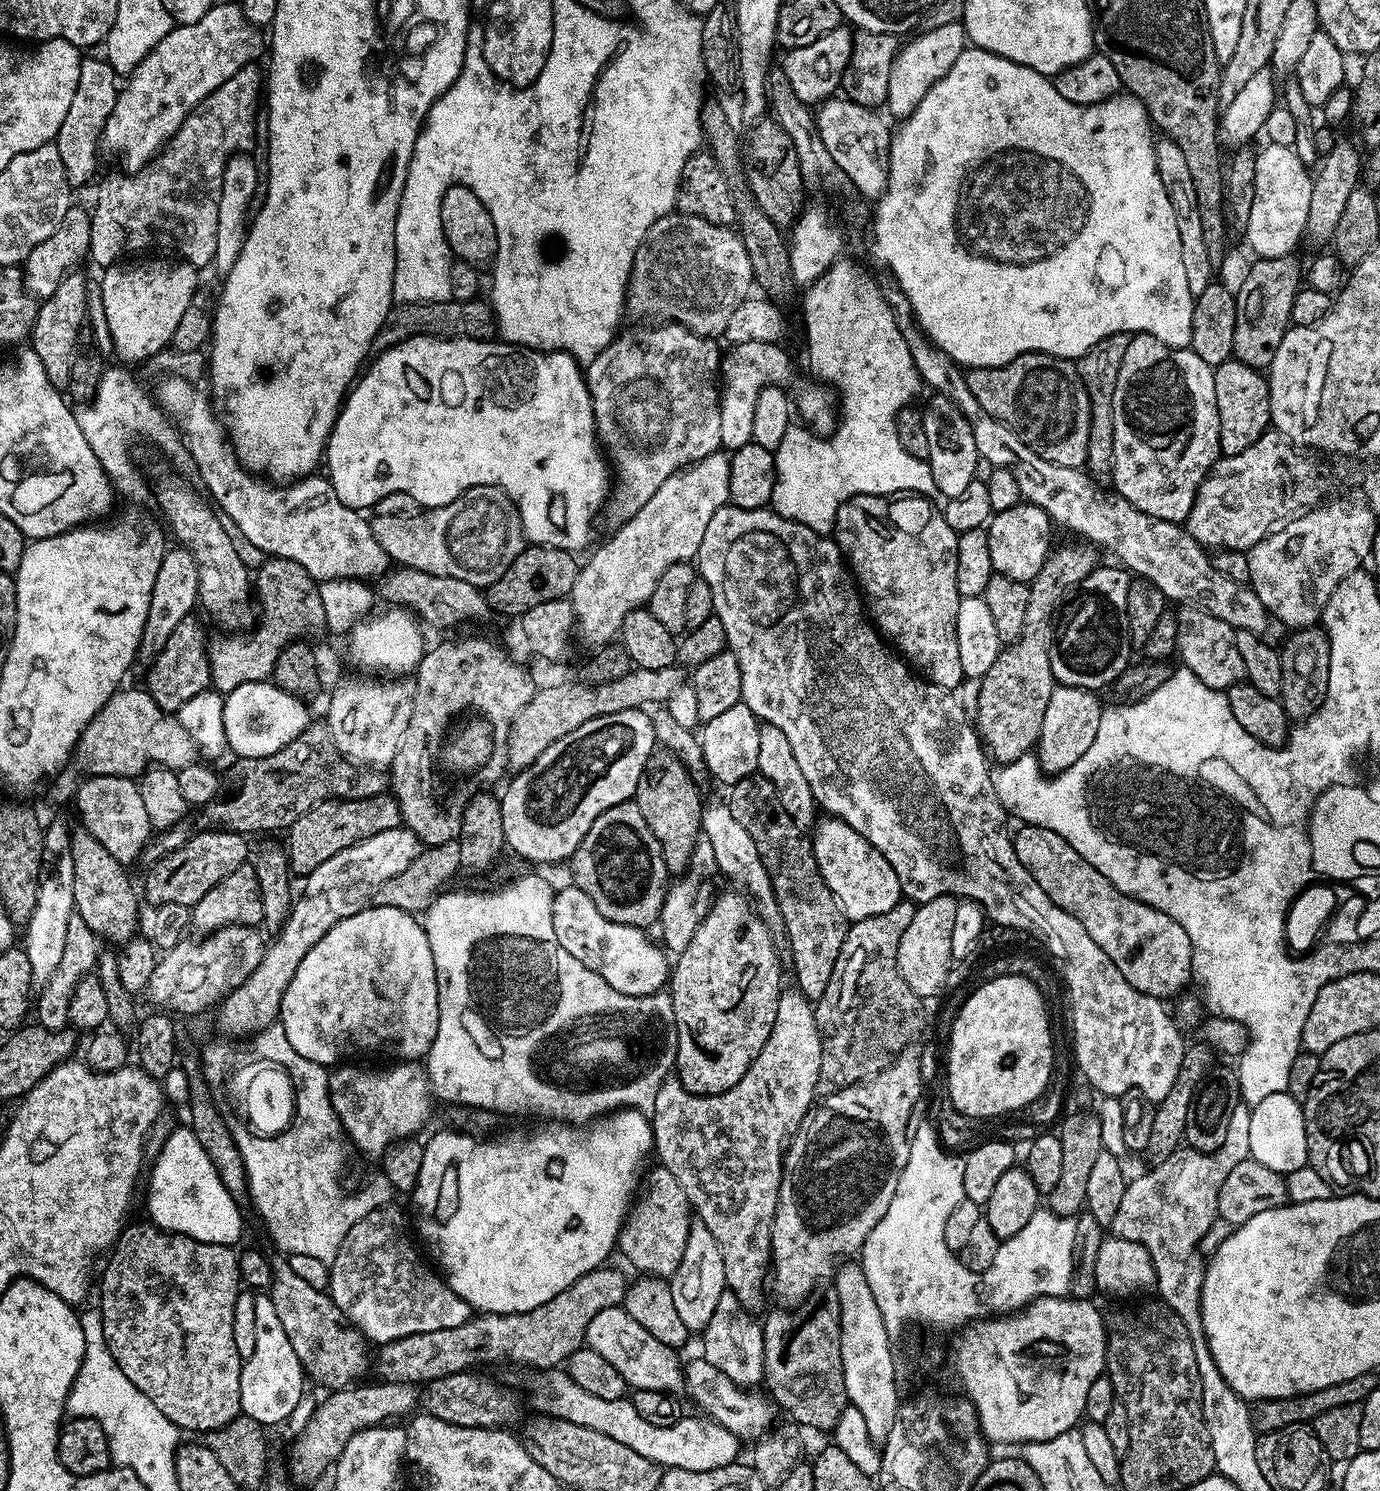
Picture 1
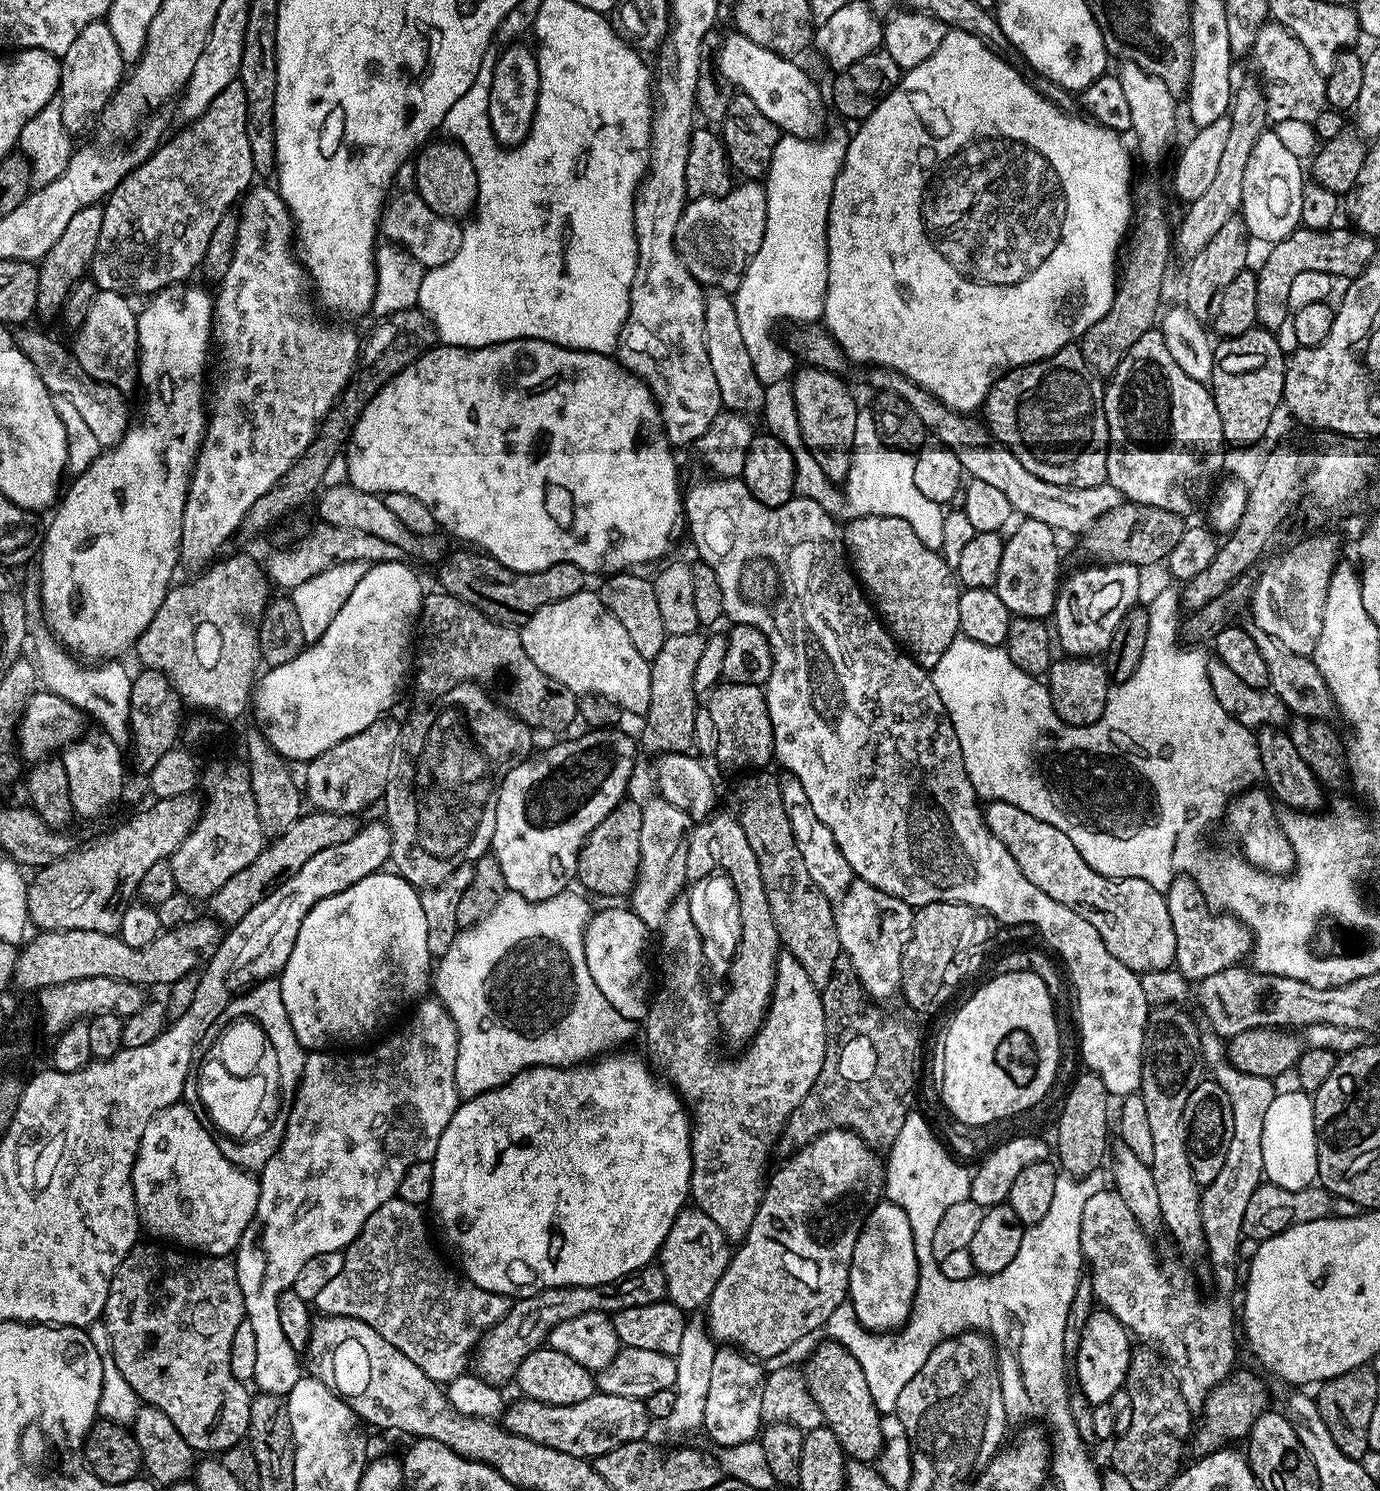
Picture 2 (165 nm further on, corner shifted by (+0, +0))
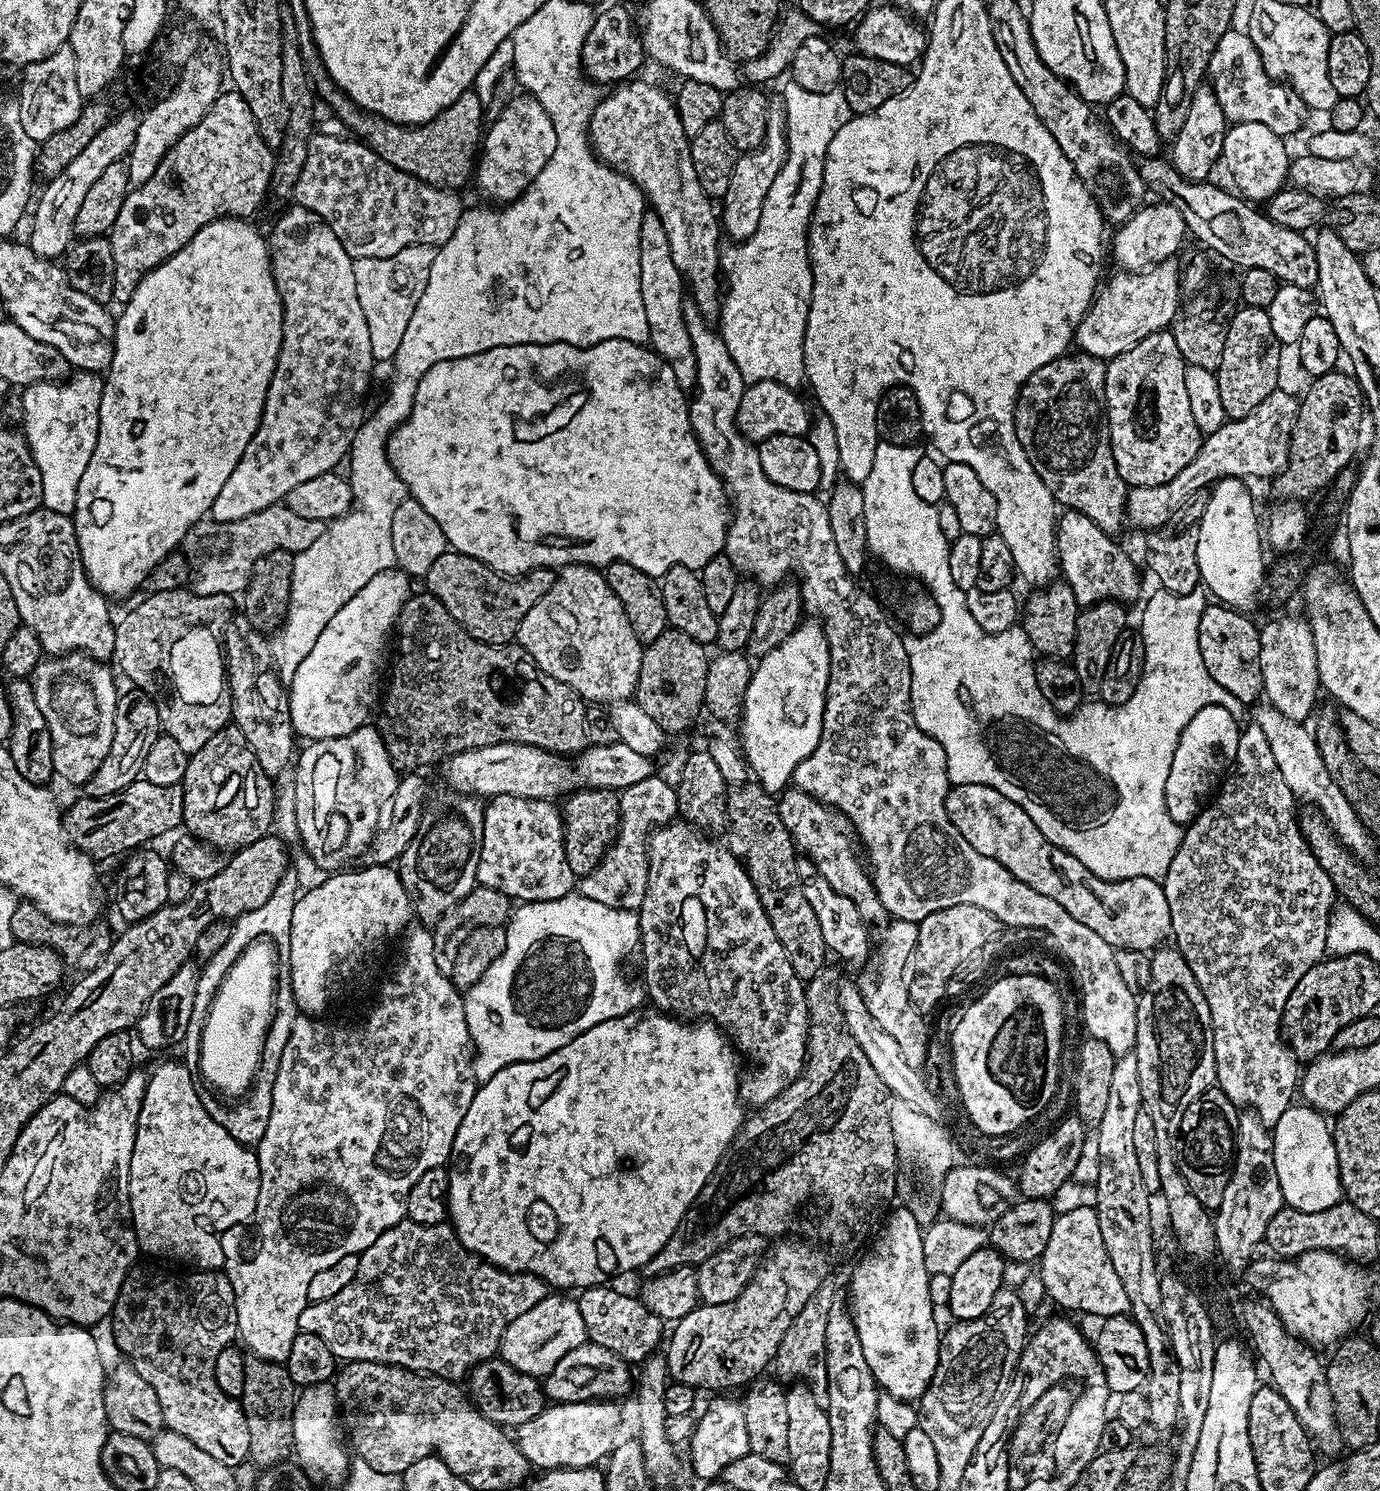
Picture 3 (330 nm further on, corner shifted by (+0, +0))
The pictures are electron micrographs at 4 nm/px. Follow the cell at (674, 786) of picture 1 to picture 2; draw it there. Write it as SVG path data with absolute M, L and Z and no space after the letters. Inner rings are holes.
M695 631L690 634L668 636L666 642L662 642L662 650L658 650L658 654L650 661L652 666L650 670L650 706L646 717L648 729L644 732L644 744L642 740L643 751L645 748L648 752L656 752L655 754L666 752L691 753L696 747L694 742L694 718L698 711L698 705L696 705L698 693L695 690L694 682L695 666L707 646L705 637L700 635L699 631Z

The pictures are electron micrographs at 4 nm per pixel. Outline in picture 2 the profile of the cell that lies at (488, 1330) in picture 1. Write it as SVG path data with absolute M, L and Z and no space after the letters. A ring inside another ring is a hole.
M653 1262L614 1282L606 1282L598 1286L547 1288L536 1296L521 1296L509 1307L508 1314L493 1326L476 1345L474 1349L475 1375L495 1386L511 1385L516 1379L518 1366L522 1366L526 1354L541 1347L554 1330L554 1326L566 1322L570 1318L578 1318L578 1314L590 1314L591 1312L615 1314L624 1308L658 1304L667 1295L666 1274L662 1274L659 1263Z

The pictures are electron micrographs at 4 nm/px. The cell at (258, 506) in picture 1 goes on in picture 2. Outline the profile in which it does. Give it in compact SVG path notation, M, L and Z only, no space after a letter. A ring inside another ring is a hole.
M97 291L94 306L86 314L86 322L75 333L76 341L70 344L70 351L76 361L94 378L103 384L112 384L128 394L138 384L138 330L137 309L128 305L129 297L118 292Z

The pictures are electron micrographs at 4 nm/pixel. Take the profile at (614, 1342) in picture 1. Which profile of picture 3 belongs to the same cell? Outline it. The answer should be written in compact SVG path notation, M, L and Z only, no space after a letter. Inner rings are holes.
M550 1294L538 1302L538 1306L526 1310L506 1326L504 1336L500 1339L499 1359L511 1368L533 1378L543 1377L570 1350L582 1346L588 1340L586 1322L582 1322L582 1310L575 1299L567 1300L567 1295Z

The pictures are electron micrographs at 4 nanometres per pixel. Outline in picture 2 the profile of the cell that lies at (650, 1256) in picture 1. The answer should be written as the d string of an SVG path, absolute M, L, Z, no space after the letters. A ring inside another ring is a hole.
M684 1207L677 1214L674 1226L670 1226L670 1234L666 1234L658 1257L662 1274L666 1274L667 1303L678 1306L686 1314L695 1313L692 1312L695 1308L703 1309L707 1305L708 1299L714 1294L714 1286L718 1286L718 1278L722 1278L726 1266L732 1261L732 1253L733 1249L730 1247L729 1240L725 1238L719 1226L701 1208Z

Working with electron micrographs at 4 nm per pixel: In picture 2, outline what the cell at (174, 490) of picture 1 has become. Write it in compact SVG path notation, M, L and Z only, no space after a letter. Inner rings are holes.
M25 327L21 331L25 332L19 333L18 343L26 354L26 358L30 358L30 362L34 362L44 385L48 387L53 397L65 396L78 409L78 414L82 414L86 426L90 426L90 434L94 434L94 438L98 438L101 449L107 450L116 447L121 438L128 433L130 427L128 404L124 401L127 400L125 393L112 384L103 384L90 378L90 374L86 374L86 370L82 370L82 366L65 345L63 348L54 337L47 336L46 333L39 332L38 329L32 327Z

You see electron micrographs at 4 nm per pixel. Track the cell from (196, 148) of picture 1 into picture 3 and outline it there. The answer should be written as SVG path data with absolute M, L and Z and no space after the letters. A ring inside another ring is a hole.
M235 90L221 91L210 110L158 162L151 178L132 188L110 239L114 250L113 301L123 306L134 294L138 282L150 270L166 262L202 226L225 218L252 218L264 195L269 195L274 174L274 150L263 141L249 106Z

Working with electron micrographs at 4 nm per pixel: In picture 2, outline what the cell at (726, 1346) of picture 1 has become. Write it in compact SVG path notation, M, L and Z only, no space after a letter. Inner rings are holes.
M732 1346L716 1349L714 1371L710 1374L710 1394L706 1394L703 1431L720 1448L733 1448L739 1443L757 1439L762 1431L762 1390L765 1369L753 1357Z

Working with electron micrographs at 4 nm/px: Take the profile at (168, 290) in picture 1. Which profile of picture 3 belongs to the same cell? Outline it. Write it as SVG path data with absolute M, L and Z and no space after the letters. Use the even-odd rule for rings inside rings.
M225 218L202 226L202 230L198 230L198 234L194 234L194 238L190 238L190 242L178 250L178 254L150 270L150 274L138 282L134 294L119 311L120 316L118 312L115 321L116 337L112 339L112 361L106 369L104 388L100 392L98 442L82 473L82 482L78 482L78 502L71 515L84 573L96 589L109 598L128 596L139 588L143 589L145 580L155 567L183 545L184 536L189 530L211 513L214 498L218 498L218 490L222 490L226 478L234 474L234 466L238 466L242 454L246 454L250 438L254 438L254 430L258 430L266 402L266 390L270 390L270 378L274 378L284 329L282 298L274 282L265 233L260 233L252 222L244 218Z

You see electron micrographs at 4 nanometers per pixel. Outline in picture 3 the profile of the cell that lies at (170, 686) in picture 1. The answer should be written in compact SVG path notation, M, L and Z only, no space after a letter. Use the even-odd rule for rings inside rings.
M128 690L121 695L116 702L116 713L114 714L114 738L110 742L110 750L98 766L98 770L82 786L84 796L94 798L106 798L110 794L118 794L126 786L141 779L144 770L144 759L146 750L162 735L160 719L156 703L145 692L139 690Z

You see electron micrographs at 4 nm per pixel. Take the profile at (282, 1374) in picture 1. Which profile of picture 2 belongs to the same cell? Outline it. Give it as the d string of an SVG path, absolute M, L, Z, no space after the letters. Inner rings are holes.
M425 998L415 1005L414 1011L411 1013L412 1021L401 1030L397 1036L389 1038L385 1044L377 1046L373 1052L360 1052L364 1050L356 1050L353 1056L343 1056L343 1051L340 1050L312 1050L304 1057L304 1075L300 1077L300 1083L296 1085L296 1096L292 1100L292 1109L288 1111L288 1121L286 1122L286 1130L282 1134L281 1142L277 1148L274 1148L270 1162L266 1162L266 1166L259 1169L258 1179L260 1181L260 1197L258 1198L258 1206L256 1207L256 1218L254 1221L254 1231L249 1230L244 1233L243 1238L240 1239L240 1246L234 1253L234 1263L236 1266L236 1273L238 1274L238 1286L242 1290L242 1298L244 1299L244 1314L246 1319L250 1322L250 1326L254 1326L254 1338L258 1349L258 1355L256 1355L256 1361L254 1365L254 1378L251 1383L258 1386L260 1392L266 1394L274 1394L275 1396L287 1397L288 1392L292 1391L294 1384L298 1382L302 1376L302 1360L301 1357L294 1350L294 1346L290 1346L290 1342L286 1342L286 1337L282 1334L282 1325L278 1322L278 1298L284 1292L291 1289L294 1278L298 1278L298 1273L302 1271L302 1266L306 1266L306 1262L310 1262L310 1258L314 1258L314 1254L326 1254L327 1252L343 1252L348 1245L354 1242L356 1235L362 1230L362 1226L366 1226L366 1218L370 1218L370 1214L374 1214L374 1210L378 1210L378 1206L382 1206L387 1200L393 1199L396 1196L398 1186L402 1182L402 1174L406 1174L406 1170L410 1170L412 1164L417 1164L420 1160L431 1160L436 1155L438 1150L438 1142L442 1138L442 1130L446 1130L446 1126L450 1126L450 1118L454 1118L456 1109L460 1107L462 1103L462 1097L460 1092L456 1089L456 1059L458 1058L458 1034L456 1033L456 1027L454 1026L454 1018L450 1018L450 1014L444 1009L444 1005L435 998Z

